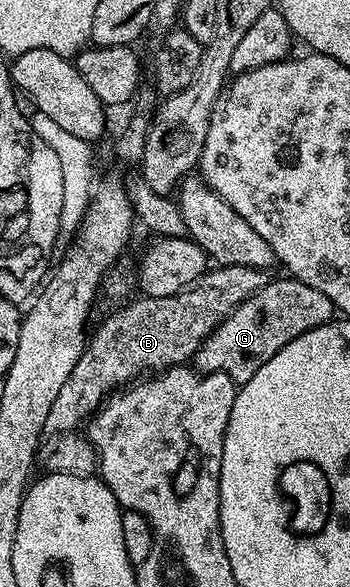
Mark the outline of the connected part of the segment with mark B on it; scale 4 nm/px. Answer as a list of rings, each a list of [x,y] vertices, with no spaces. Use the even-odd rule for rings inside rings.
[[[220,265],[208,268],[196,284],[177,295],[139,295],[136,301],[111,314],[95,334],[90,334],[77,367],[65,379],[65,387],[57,391],[57,399],[49,407],[49,419],[45,419],[46,432],[62,435],[78,430],[78,425],[80,428],[95,414],[110,394],[138,382],[144,375],[190,362],[207,336],[245,299],[265,288],[268,280],[266,269]]]

